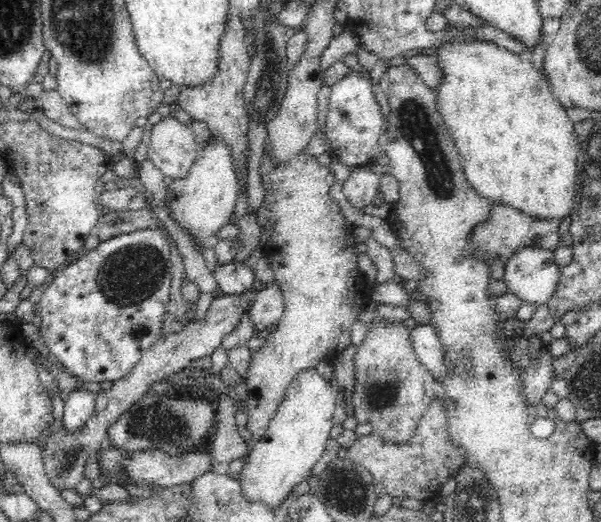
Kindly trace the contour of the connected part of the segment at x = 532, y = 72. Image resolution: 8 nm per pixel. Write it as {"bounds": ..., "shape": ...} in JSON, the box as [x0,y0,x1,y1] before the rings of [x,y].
{"bounds":[433,37,580,223],"shape":[[[463,37],[459,43],[445,43],[445,45],[433,47],[433,49],[435,50],[435,56],[439,56],[439,62],[441,62],[441,68],[443,68],[443,77],[441,77],[443,81],[435,87],[438,91],[438,110],[458,147],[466,178],[471,182],[475,191],[493,206],[508,206],[537,220],[551,220],[560,223],[576,209],[578,204],[575,191],[577,191],[577,159],[579,159],[580,146],[573,129],[575,123],[567,115],[567,108],[563,107],[558,99],[555,99],[553,90],[547,82],[547,77],[539,73],[539,70],[532,64],[531,59],[523,55],[512,54],[506,49],[497,47],[494,43],[479,41],[474,37]]]}

